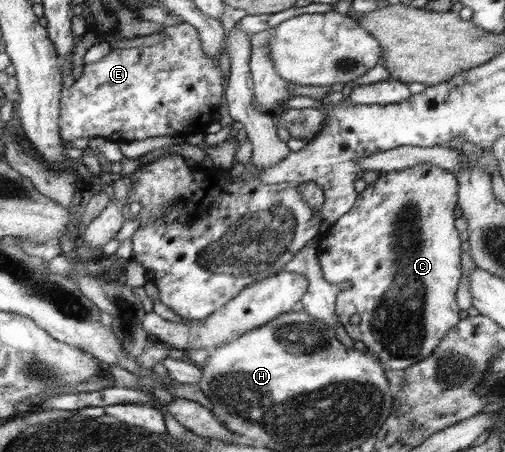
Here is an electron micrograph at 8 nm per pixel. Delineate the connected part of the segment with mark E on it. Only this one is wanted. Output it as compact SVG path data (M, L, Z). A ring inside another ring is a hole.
M177 22L173 26L166 27L163 31L156 33L165 33L168 38L160 44L152 46L140 46L130 47L126 49L114 48L108 55L102 58L97 63L88 63L84 65L82 69L82 75L69 88L66 87L61 91L60 100L60 115L59 115L59 132L60 137L64 142L76 141L78 137L103 137L108 141L114 141L114 143L124 143L132 141L140 141L140 139L146 139L147 137L162 137L163 135L182 135L183 137L190 138L192 133L205 133L206 127L210 125L215 119L216 111L221 106L222 97L224 97L224 78L226 76L225 62L221 65L216 65L209 55L204 51L202 47L202 38L199 31L189 23Z

